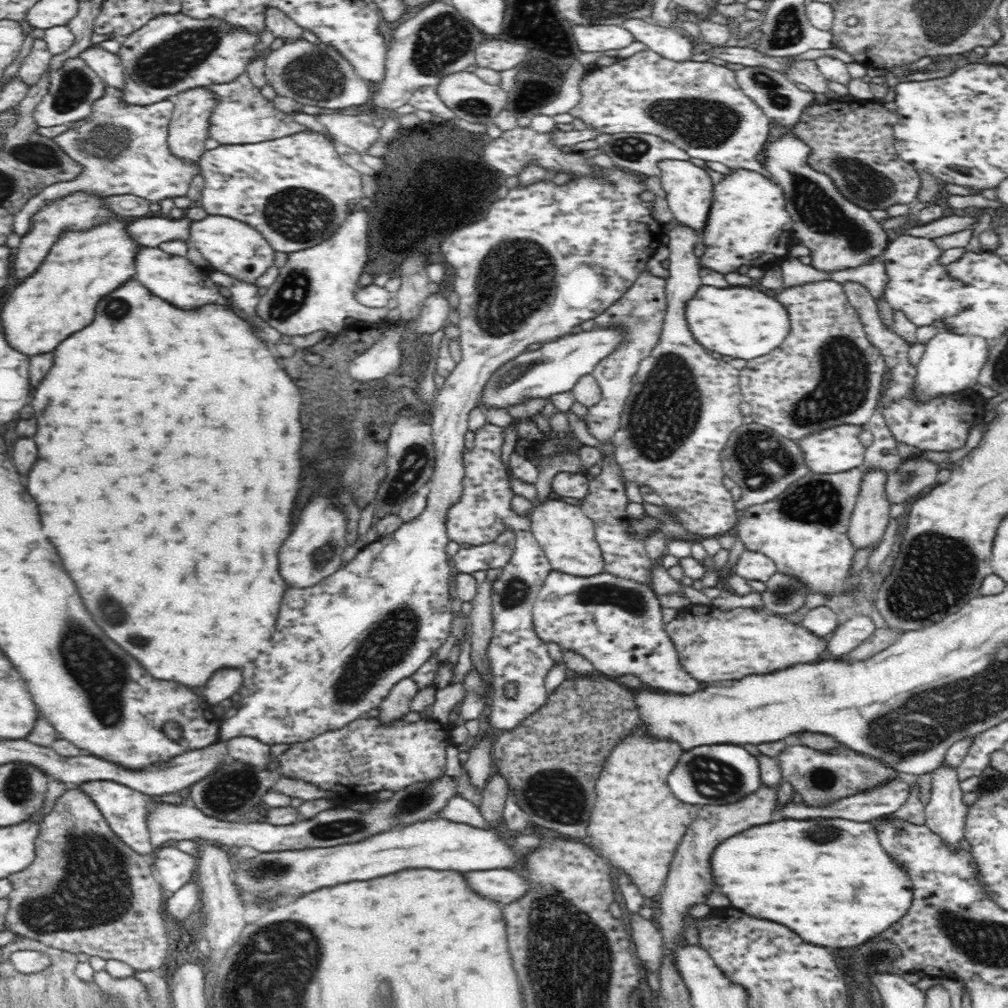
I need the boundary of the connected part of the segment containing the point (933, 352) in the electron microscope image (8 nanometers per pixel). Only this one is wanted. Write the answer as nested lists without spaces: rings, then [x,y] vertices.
[[[941,330],[926,344],[926,351],[917,365],[917,393],[922,398],[971,389],[978,383],[982,367],[987,364],[990,345],[982,336],[967,336]]]

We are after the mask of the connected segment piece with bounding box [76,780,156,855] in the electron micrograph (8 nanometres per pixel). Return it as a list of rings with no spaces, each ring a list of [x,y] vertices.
[[[96,780],[93,783],[78,784],[87,796],[97,805],[110,829],[138,854],[154,854],[156,848],[152,847],[149,836],[149,812],[146,808],[145,796],[124,784],[110,780]]]

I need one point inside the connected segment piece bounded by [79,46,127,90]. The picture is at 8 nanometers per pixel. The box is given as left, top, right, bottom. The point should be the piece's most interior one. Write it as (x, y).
(107, 65)

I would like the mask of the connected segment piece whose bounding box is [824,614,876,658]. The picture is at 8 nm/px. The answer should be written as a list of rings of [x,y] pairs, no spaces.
[[[856,614],[839,624],[838,628],[824,639],[827,641],[828,650],[840,658],[848,656],[849,652],[858,648],[875,630],[876,625],[870,616]]]

